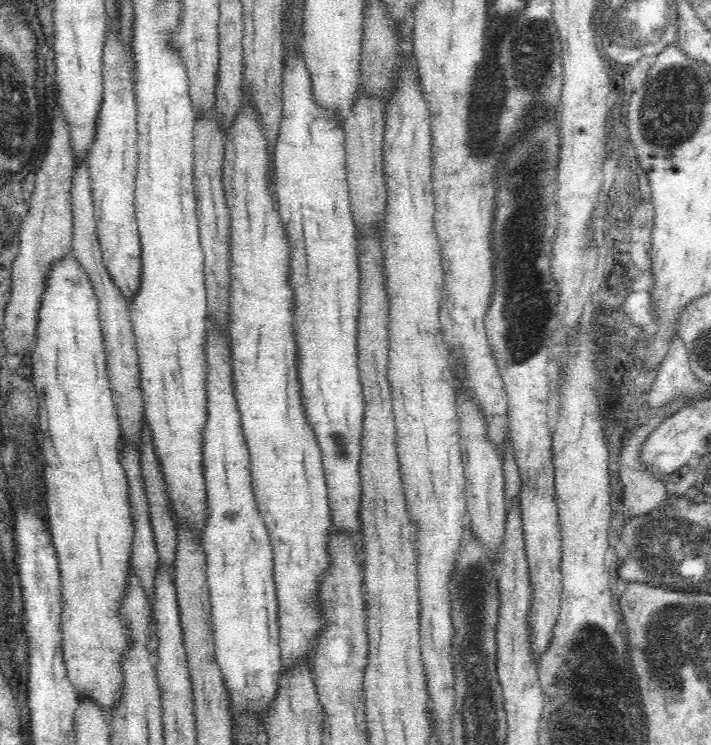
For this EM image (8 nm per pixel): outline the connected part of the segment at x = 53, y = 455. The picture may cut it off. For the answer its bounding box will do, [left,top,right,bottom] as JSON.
[30,255,134,718]

